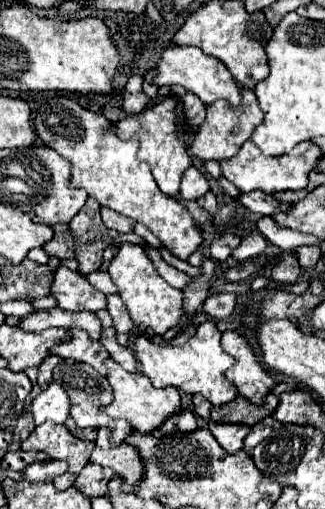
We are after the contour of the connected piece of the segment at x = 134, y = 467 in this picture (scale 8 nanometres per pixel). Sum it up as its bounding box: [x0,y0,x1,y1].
[90,443,144,491]

